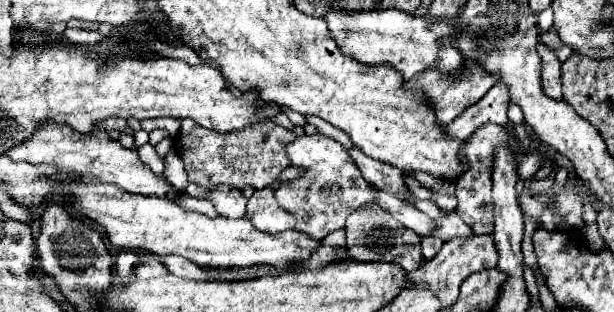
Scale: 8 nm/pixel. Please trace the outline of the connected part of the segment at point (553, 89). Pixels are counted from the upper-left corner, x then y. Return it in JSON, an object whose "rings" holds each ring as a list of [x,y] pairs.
{"rings":[[[538,42],[538,54],[542,60],[542,72],[540,72],[540,80],[542,80],[542,90],[544,94],[548,94],[554,100],[562,100],[562,82],[560,82],[560,60],[556,58],[556,54],[546,48],[542,42]]]}

